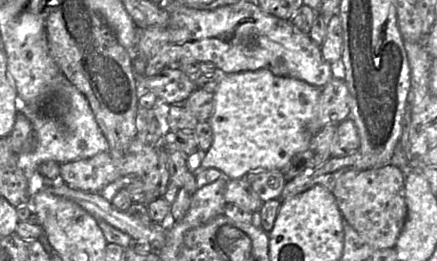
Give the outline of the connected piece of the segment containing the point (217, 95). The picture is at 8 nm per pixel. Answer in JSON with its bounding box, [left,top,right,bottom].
[199,69,320,179]

